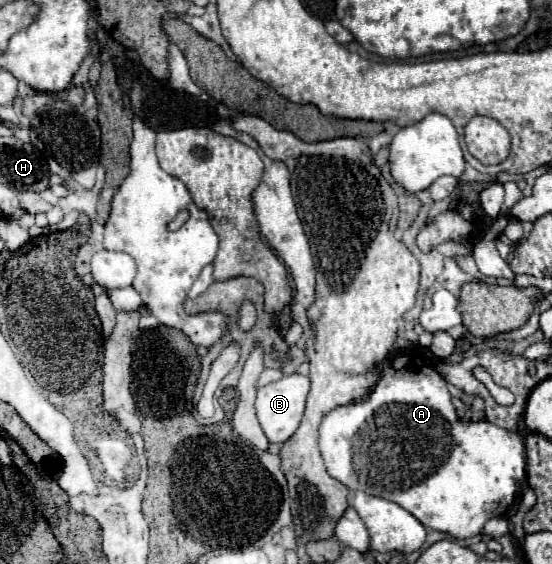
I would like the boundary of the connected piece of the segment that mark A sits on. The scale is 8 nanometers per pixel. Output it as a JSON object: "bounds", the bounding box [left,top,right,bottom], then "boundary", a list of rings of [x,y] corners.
{"bounds":[319,353,525,539],"boundary":[[[407,353],[397,355],[381,369],[375,387],[363,399],[327,413],[321,421],[319,439],[321,455],[333,479],[347,489],[361,489],[369,495],[389,499],[407,509],[427,529],[449,533],[455,539],[479,535],[483,525],[499,515],[501,499],[505,513],[513,503],[517,483],[525,473],[523,437],[489,421],[461,423],[451,403],[447,383],[439,371],[429,365],[417,367],[417,359],[409,359]]]}

